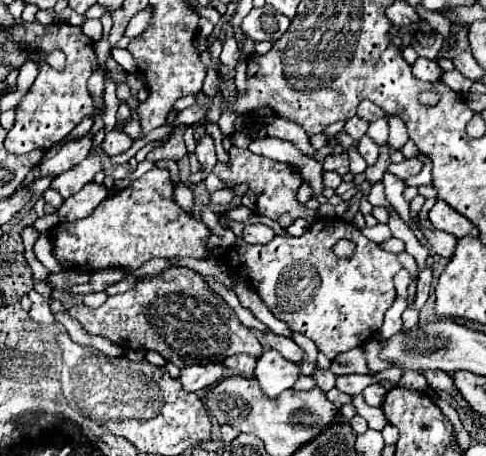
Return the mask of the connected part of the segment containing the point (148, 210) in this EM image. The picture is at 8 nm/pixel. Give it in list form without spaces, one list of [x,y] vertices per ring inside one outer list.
[[[152,169],[140,179],[132,181],[120,193],[108,195],[90,217],[76,223],[58,223],[52,229],[54,257],[70,261],[80,271],[98,271],[106,267],[138,269],[154,257],[196,257],[206,259],[210,229],[190,217],[174,203],[174,189],[168,169]]]

